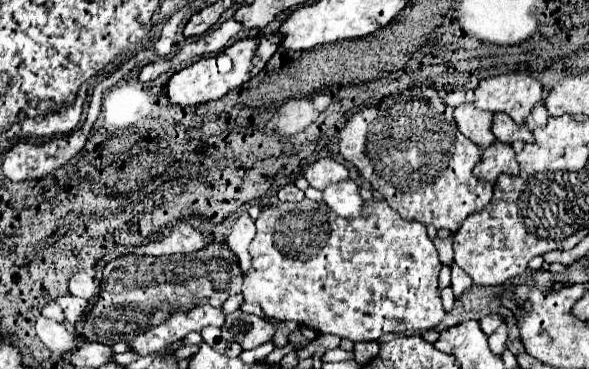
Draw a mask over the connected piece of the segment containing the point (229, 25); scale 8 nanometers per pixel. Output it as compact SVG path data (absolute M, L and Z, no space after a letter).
M230 18L212 33L205 36L205 41L223 41L223 49L228 41L242 29L241 23Z

